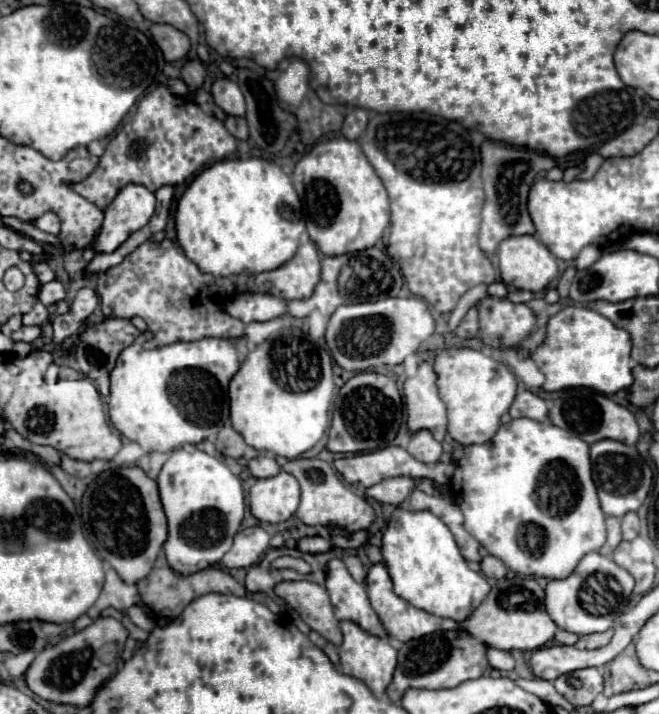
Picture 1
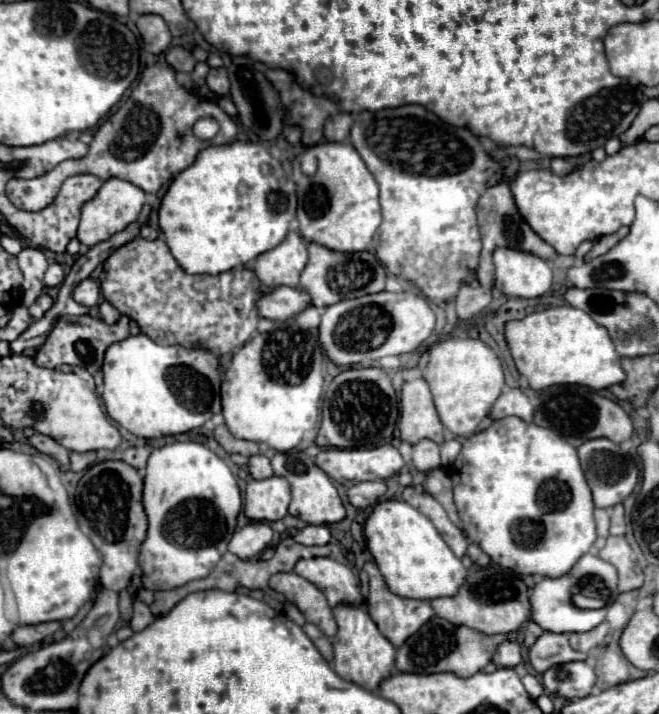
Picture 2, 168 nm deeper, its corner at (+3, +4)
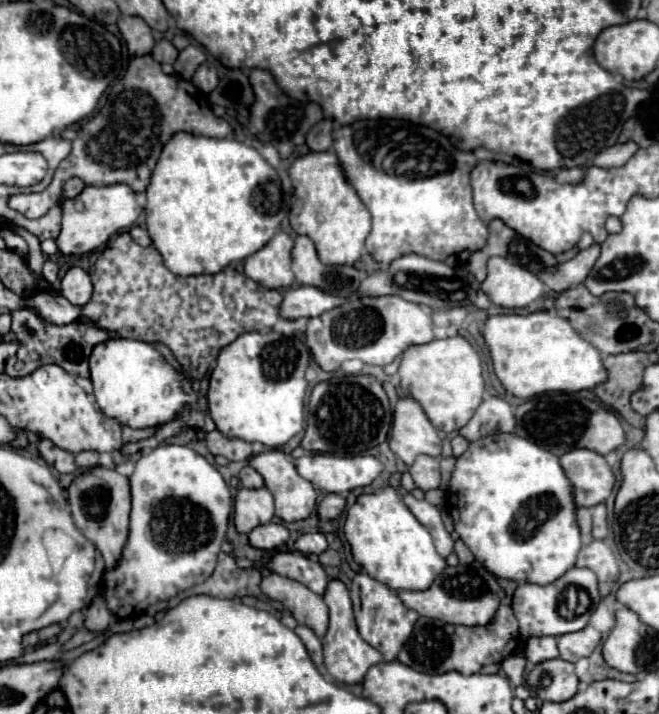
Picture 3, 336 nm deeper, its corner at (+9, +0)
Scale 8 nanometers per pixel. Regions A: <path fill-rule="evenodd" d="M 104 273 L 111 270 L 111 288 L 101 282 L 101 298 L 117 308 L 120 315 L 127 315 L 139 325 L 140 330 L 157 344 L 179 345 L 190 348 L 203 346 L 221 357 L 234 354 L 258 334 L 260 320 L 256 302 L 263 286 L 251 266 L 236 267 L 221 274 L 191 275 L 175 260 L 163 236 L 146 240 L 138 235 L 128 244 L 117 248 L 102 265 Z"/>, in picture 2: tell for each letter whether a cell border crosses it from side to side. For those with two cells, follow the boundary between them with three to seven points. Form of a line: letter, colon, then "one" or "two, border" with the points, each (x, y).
A: one

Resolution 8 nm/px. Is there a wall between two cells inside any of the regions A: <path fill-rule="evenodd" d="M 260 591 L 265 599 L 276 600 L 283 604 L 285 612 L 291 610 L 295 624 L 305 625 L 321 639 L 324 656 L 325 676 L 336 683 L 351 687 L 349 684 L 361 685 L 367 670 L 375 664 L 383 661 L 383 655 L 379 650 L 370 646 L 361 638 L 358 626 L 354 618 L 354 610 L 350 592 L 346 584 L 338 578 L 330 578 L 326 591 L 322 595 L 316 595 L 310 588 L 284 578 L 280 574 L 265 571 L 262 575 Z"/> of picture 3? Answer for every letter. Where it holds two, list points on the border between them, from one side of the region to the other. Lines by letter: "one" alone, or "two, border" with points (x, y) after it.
A: two, border (322, 594), (328, 610), (328, 625), (322, 639)

